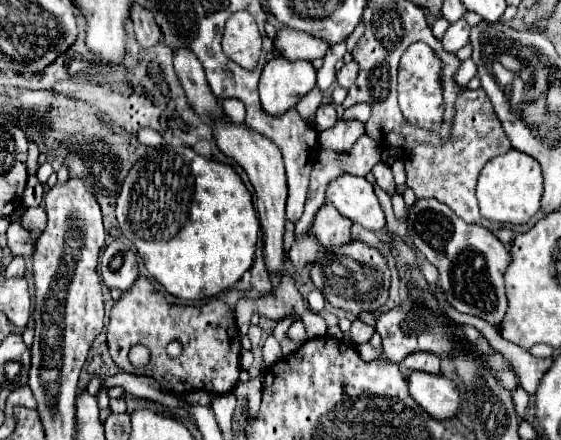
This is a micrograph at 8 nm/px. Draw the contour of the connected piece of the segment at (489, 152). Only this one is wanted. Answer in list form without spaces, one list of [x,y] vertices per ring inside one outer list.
[[[466,88],[458,98],[456,108],[458,108],[458,114],[456,114],[454,130],[452,130],[452,140],[442,146],[420,144],[414,148],[410,158],[404,160],[406,176],[408,176],[406,186],[412,188],[418,198],[436,198],[440,202],[446,202],[464,222],[478,224],[482,218],[478,210],[476,194],[474,194],[478,174],[490,158],[498,154],[506,154],[512,146],[498,118],[494,116],[492,104],[482,88],[478,90]]]

